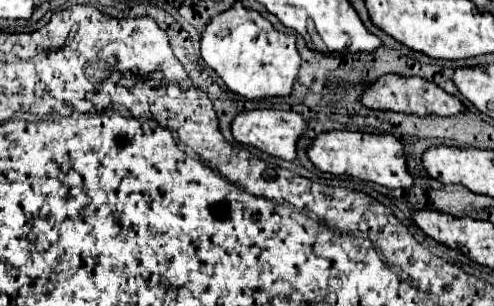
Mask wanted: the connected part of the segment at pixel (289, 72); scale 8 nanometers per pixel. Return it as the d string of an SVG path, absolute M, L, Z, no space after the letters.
M235 4L233 8L217 14L207 24L201 36L201 56L207 66L211 66L221 76L231 92L247 100L261 100L291 94L301 66L301 56L295 44L295 34L277 32L259 12Z

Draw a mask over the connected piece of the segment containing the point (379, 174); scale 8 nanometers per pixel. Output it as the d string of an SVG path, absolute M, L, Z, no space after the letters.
M349 130L323 132L313 140L307 154L319 170L329 174L337 174L337 176L347 174L363 182L381 184L385 188L413 186L413 176L407 168L405 148L395 136L389 136L389 134L361 134L361 132L349 132Z

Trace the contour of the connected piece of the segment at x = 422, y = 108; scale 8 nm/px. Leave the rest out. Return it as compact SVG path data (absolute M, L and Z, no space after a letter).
M385 74L375 82L361 98L363 106L373 110L389 110L389 112L401 112L401 114L415 114L415 116L455 116L465 110L463 102L457 96L447 94L443 88L439 88L433 82L427 82L423 78L407 78L397 74Z

